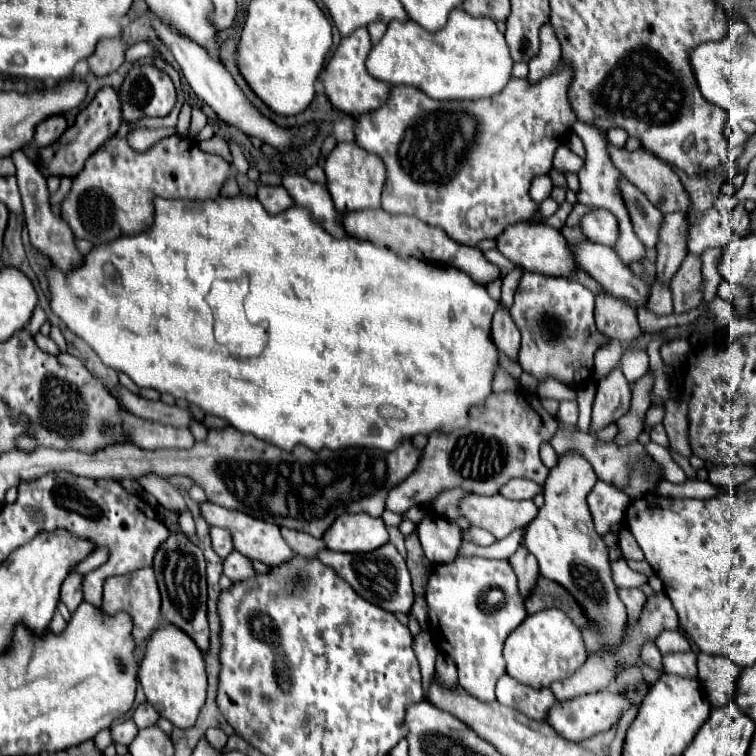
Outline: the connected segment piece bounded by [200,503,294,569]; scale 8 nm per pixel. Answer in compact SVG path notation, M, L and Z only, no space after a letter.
M202 503L202 515L206 517L206 521L210 525L216 525L216 527L226 527L232 531L232 537L234 537L234 547L238 553L242 553L244 557L248 559L256 559L256 561L262 561L266 567L280 567L284 563L288 563L288 559L294 557L292 549L288 547L288 543L284 541L284 537L280 535L280 527L276 527L274 523L266 523L266 521L260 521L260 519L254 519L254 517L248 517L240 511L228 511L220 505L214 505L214 503Z

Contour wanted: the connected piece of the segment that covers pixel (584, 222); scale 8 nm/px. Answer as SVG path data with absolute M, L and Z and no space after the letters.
M594 209L590 213L586 213L580 223L578 223L580 231L584 231L584 235L590 241L602 243L602 245L614 245L616 237L618 237L618 223L614 219L614 215L606 209Z

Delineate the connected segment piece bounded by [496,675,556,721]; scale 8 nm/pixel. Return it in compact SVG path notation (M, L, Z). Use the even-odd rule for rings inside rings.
M502 675L496 683L496 699L506 707L514 707L530 719L542 721L548 709L556 703L550 689L528 687L510 675Z

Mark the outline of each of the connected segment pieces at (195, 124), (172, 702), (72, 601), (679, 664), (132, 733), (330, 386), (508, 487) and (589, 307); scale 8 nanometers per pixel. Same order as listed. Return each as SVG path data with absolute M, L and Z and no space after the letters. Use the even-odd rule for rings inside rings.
M194 109L192 111L192 121L190 121L190 135L194 137L194 135L198 135L198 131L202 129L206 125L206 115L200 111L200 109Z
M166 625L150 635L140 661L138 681L146 693L146 701L160 713L160 717L168 719L178 729L194 727L206 701L206 671L202 651L188 639L188 635L184 635L184 631Z
M70 573L66 577L66 581L62 583L62 593L60 593L60 601L66 603L66 607L70 609L70 613L74 613L78 609L78 605L84 601L84 593L82 593L82 573Z
M686 651L686 653L672 653L672 655L662 655L662 665L666 673L682 675L688 679L698 677L696 669L696 653Z
M132 719L128 721L122 721L122 723L116 723L110 727L110 733L112 733L112 743L124 743L124 745L130 745L132 739L136 737L138 733L138 727L134 725Z
M244 193L234 199L218 197L208 201L192 201L192 199L154 199L154 221L148 229L136 235L122 235L120 239L94 245L88 255L84 255L82 265L72 271L60 271L58 267L50 267L46 271L48 287L50 287L50 307L52 311L66 323L66 327L84 339L102 363L114 371L126 373L138 387L152 387L160 393L170 393L176 399L186 399L202 407L206 413L224 417L242 433L252 433L254 437L278 445L284 451L292 451L294 445L302 443L312 451L328 449L344 449L344 447L374 447L382 451L392 451L398 447L402 439L410 439L418 433L432 431L452 431L466 427L468 411L476 405L482 405L490 395L494 369L498 365L498 349L490 337L490 325L498 303L486 293L484 285L472 283L464 271L456 271L456 267L448 265L432 265L420 259L402 259L394 251L386 251L384 247L376 247L362 239L334 239L328 235L318 223L312 223L312 217L302 207L290 207L280 215L270 215L256 197L248 197ZM214 279L250 279L250 293L246 297L246 317L252 323L266 323L268 341L260 357L244 359L228 353L222 345L218 345L212 337L206 339L206 315L208 315L208 331L210 331L210 309L204 297L208 295L210 283Z
M510 479L500 493L508 499L534 499L538 493L542 493L542 485L528 479Z
M522 273L510 315L522 333L518 355L520 367L534 375L538 383L556 379L568 387L588 381L594 367L594 353L608 343L594 325L594 293L578 281L564 277L546 277L540 273Z

